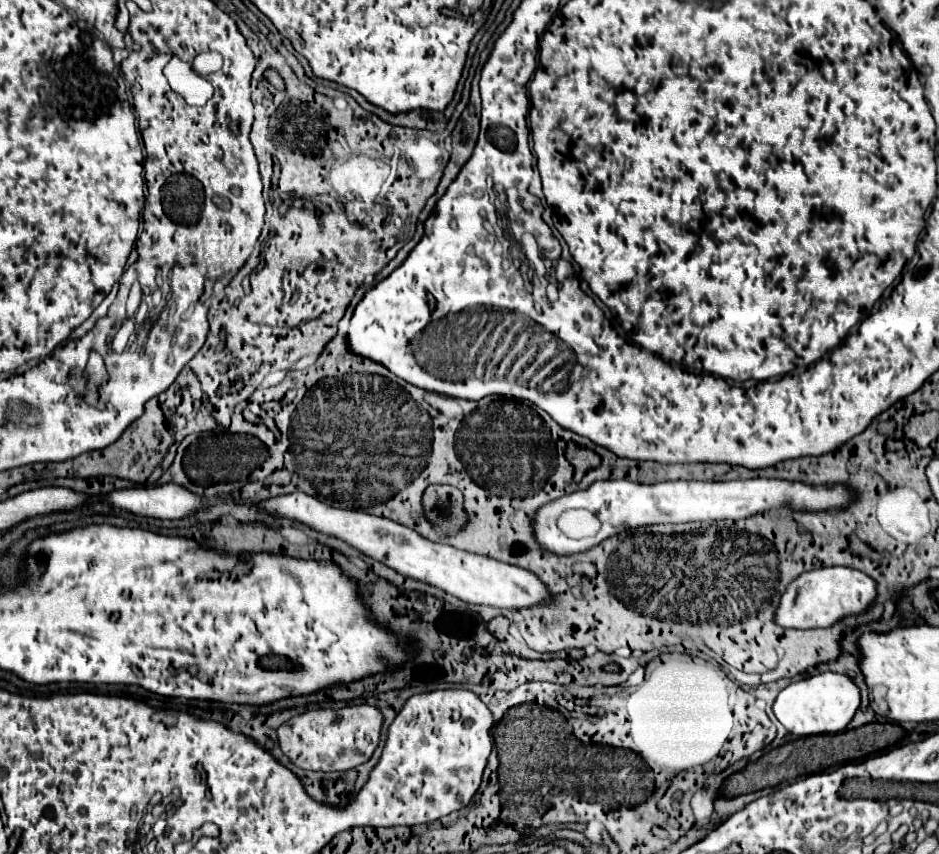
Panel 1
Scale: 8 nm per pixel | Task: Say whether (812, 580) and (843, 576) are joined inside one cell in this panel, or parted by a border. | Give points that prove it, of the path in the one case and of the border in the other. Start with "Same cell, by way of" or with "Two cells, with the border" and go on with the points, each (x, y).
Same cell, by way of (827, 584)

